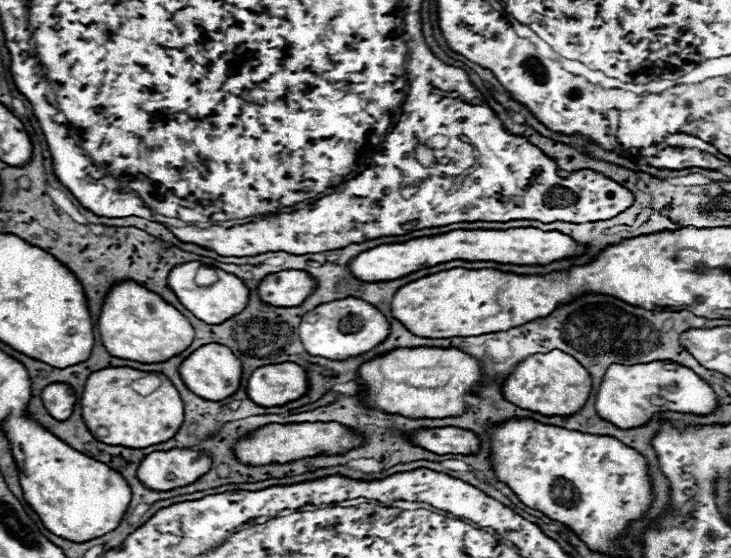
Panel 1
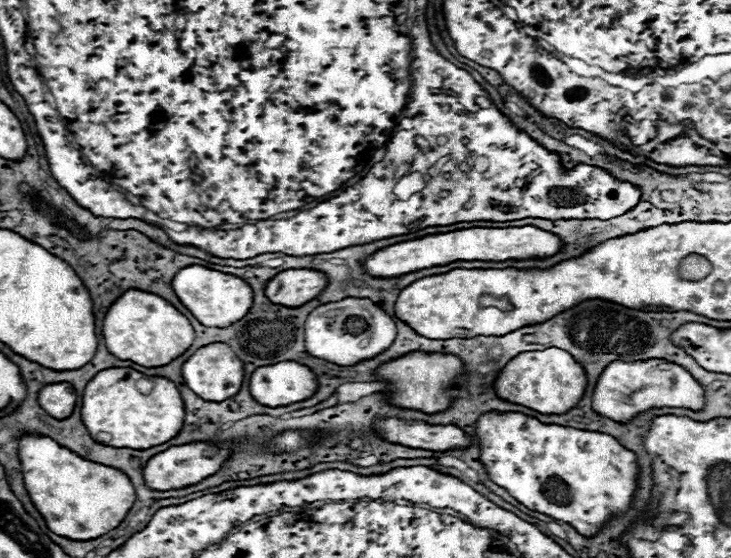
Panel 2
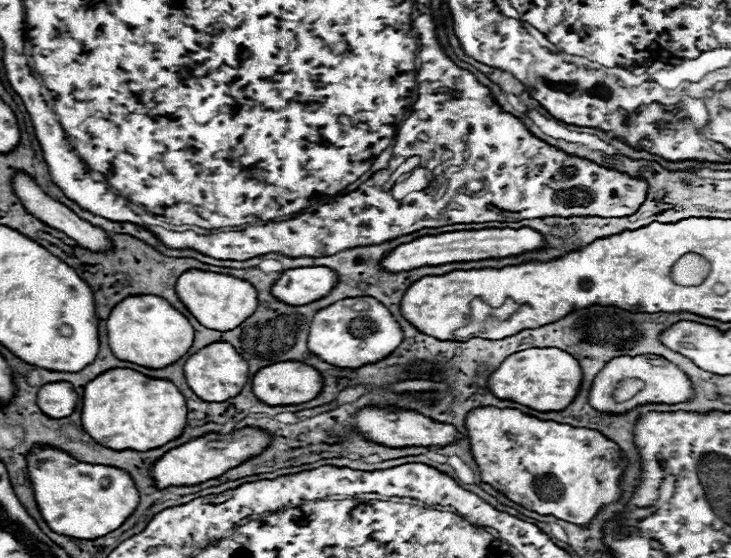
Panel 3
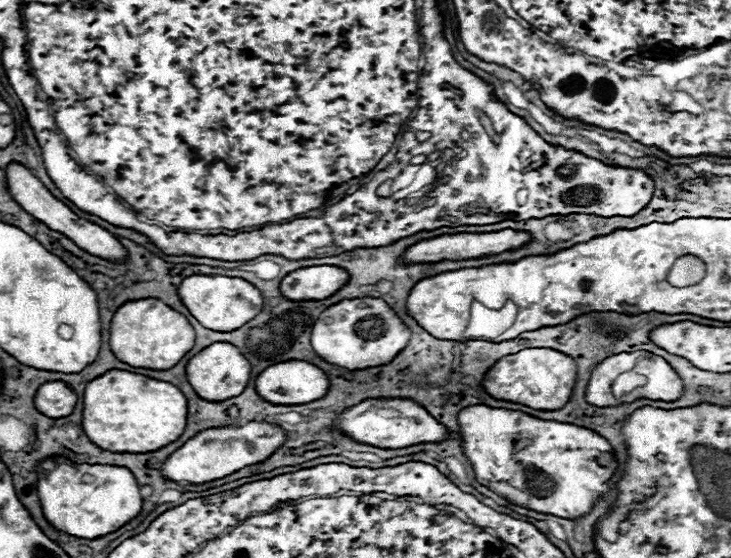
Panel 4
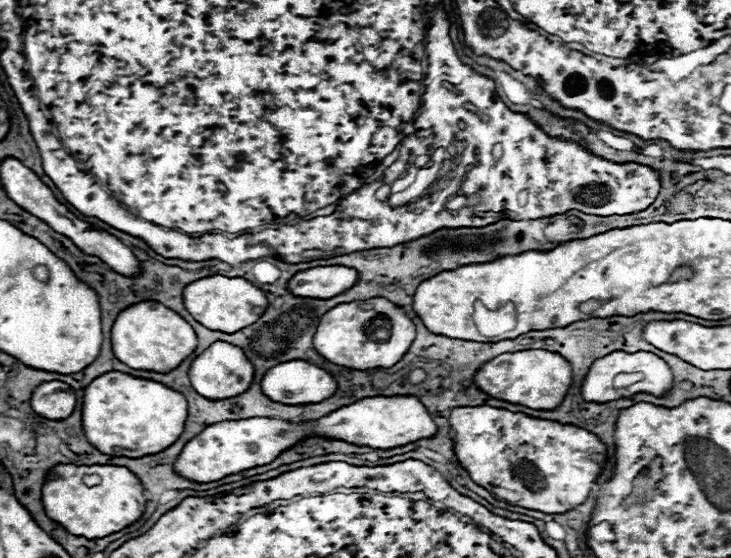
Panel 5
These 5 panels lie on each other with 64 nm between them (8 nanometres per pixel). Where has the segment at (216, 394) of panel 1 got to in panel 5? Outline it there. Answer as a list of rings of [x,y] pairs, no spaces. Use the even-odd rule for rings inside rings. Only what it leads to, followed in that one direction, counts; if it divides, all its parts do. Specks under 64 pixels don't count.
[[[214,342],[192,362],[188,376],[190,376],[192,388],[200,396],[204,396],[208,400],[226,400],[226,398],[244,394],[250,388],[250,384],[254,380],[254,366],[246,358],[242,348],[228,344],[228,342]]]

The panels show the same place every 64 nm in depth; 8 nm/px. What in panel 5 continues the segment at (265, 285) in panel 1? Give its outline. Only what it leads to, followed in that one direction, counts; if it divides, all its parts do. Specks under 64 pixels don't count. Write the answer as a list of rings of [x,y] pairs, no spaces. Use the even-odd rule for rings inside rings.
[[[318,266],[306,272],[298,272],[288,288],[294,296],[322,296],[322,300],[330,296],[338,296],[352,288],[358,280],[358,272],[348,266]]]

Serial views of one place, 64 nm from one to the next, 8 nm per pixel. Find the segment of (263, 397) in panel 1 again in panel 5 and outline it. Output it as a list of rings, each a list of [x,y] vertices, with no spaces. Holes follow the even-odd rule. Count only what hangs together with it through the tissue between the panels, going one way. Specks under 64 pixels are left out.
[[[304,360],[282,362],[262,378],[262,392],[270,400],[290,406],[318,404],[334,396],[338,384],[334,376]]]

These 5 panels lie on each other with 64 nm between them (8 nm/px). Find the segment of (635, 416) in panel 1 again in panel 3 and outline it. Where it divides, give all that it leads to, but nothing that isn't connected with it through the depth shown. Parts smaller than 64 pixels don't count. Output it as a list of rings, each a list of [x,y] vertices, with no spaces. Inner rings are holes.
[[[646,354],[646,356],[616,356],[616,358],[608,360],[592,380],[592,388],[590,388],[590,394],[588,394],[588,404],[596,410],[602,410],[602,412],[626,412],[626,410],[630,410],[638,404],[646,404],[646,402],[678,404],[678,402],[686,402],[690,398],[692,398],[692,384],[688,380],[688,376],[680,368],[670,364],[668,360],[664,360],[660,356]],[[622,378],[642,378],[646,384],[630,400],[616,402],[614,400],[614,388],[618,386],[618,382]]]

